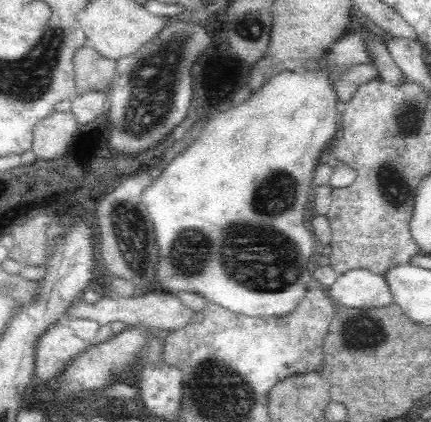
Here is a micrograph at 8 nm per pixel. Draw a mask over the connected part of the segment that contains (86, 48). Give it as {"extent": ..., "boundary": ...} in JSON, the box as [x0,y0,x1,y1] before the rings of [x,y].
{"extent":[73,41,117,95],"boundary":[[[88,41],[74,53],[73,64],[77,95],[104,91],[117,70],[117,61],[100,55]]]}

